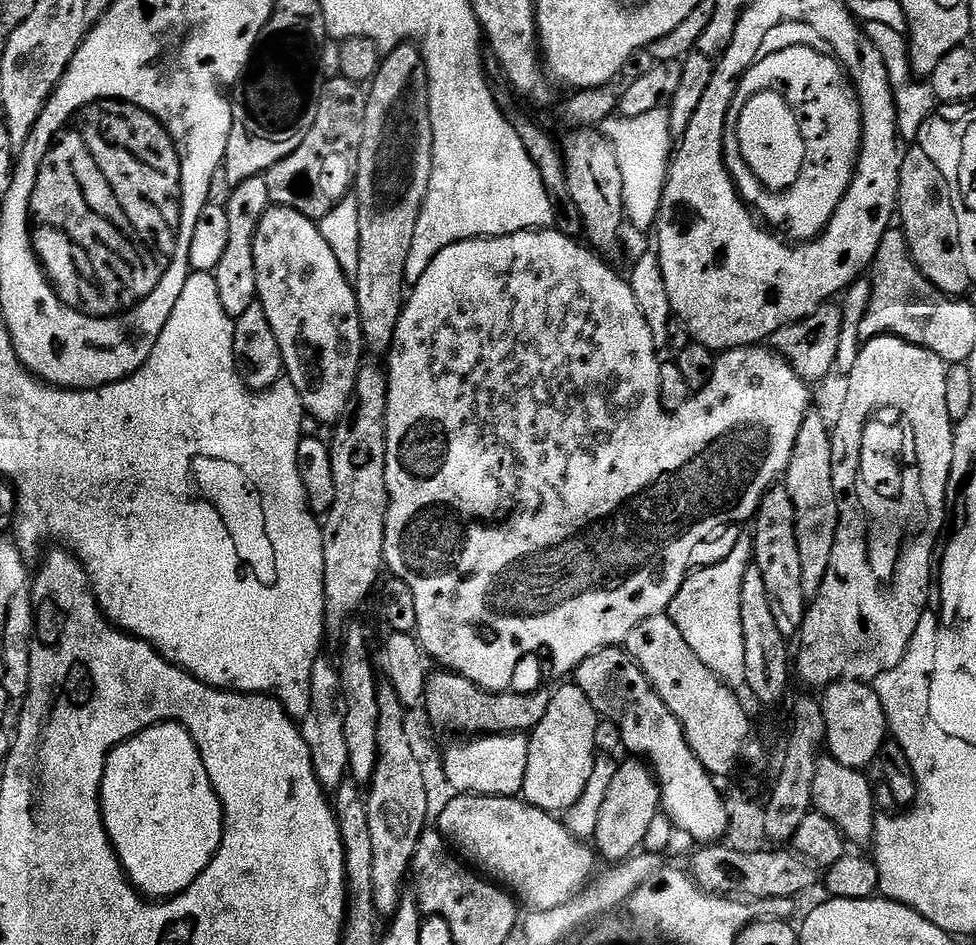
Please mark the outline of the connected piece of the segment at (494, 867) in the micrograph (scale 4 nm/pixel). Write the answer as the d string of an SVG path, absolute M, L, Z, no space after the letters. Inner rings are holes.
M456 794L453 797L440 812L439 831L457 849L464 848L463 855L469 861L476 860L477 869L485 868L480 870L492 878L500 875L499 879L521 901L529 900L533 909L554 910L554 906L562 906L580 895L593 879L597 853L589 845L588 849L583 839L573 836L567 823L559 824L553 813L511 796Z

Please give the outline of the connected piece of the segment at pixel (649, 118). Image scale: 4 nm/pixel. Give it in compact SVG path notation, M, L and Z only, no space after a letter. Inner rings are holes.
M668 108L650 110L650 114L638 114L638 118L620 116L606 120L602 131L616 149L618 170L622 170L622 198L627 223L640 232L655 229L664 197L664 183L668 180L668 166L674 155Z

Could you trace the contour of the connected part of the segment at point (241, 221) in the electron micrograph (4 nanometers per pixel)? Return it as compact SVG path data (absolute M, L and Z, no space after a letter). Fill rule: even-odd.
M255 176L246 182L235 185L229 191L226 205L228 218L228 241L226 250L219 253L214 269L216 278L216 300L222 306L222 310L233 318L246 314L250 306L257 303L256 295L256 258L254 256L254 244L256 242L255 230L260 227L262 218L268 213L272 204L270 190L266 190L266 182L263 176ZM236 228L240 228L236 232Z

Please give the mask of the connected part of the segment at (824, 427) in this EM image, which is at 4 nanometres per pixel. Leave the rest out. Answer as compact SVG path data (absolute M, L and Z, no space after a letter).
M816 410L808 411L802 422L802 430L798 430L798 442L794 442L794 454L782 477L782 484L788 489L796 511L796 537L798 558L802 562L802 582L805 586L819 586L826 578L830 554L834 554L834 538L840 525L840 501L834 494L830 424Z

